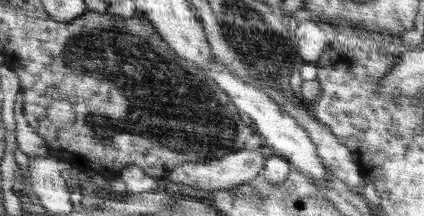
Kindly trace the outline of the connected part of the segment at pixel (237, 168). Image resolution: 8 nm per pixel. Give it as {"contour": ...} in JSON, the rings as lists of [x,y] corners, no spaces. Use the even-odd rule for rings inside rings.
{"contour":[[[266,148],[237,150],[235,153],[224,155],[212,162],[187,162],[183,165],[175,166],[167,174],[167,182],[172,184],[184,184],[202,190],[222,190],[236,187],[239,184],[247,183],[254,179],[264,166],[264,161],[269,154]]]}

